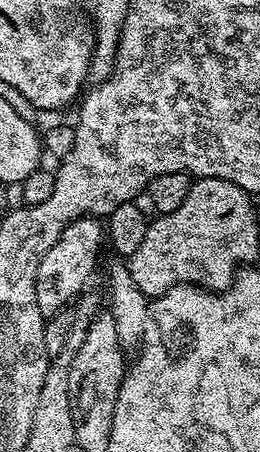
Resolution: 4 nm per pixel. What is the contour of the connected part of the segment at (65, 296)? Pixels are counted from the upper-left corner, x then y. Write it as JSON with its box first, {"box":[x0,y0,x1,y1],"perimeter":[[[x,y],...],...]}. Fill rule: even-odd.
{"box":[34,217,106,317],"perimeter":[[[96,217],[75,219],[62,229],[62,237],[50,245],[42,265],[38,265],[38,277],[34,285],[34,297],[38,297],[38,309],[47,317],[65,310],[75,304],[85,294],[88,282],[96,271],[96,262],[100,259],[100,243],[105,242],[106,231],[101,220]]]}

